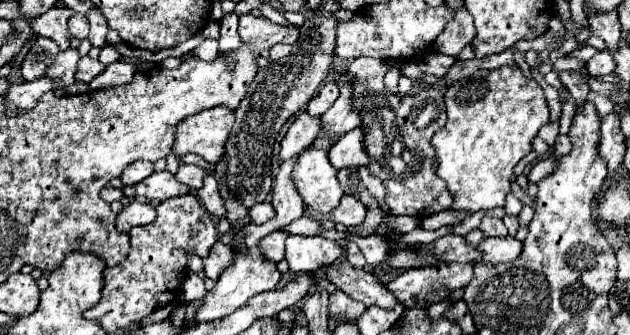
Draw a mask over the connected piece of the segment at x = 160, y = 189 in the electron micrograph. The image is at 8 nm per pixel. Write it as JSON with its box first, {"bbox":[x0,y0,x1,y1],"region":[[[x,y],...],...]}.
{"bbox":[121,170,189,202],"region":[[[163,170],[163,172],[151,174],[151,178],[145,178],[143,182],[139,182],[135,186],[123,186],[121,192],[127,198],[147,198],[149,202],[163,202],[167,198],[187,194],[189,188],[183,186],[181,182],[177,182],[173,174]]]}

